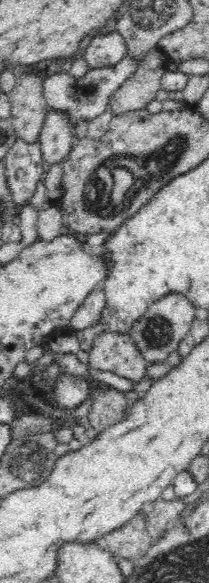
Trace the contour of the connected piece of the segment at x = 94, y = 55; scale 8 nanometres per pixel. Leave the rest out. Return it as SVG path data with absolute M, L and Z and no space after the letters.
M114 31L106 36L98 36L90 40L82 59L86 60L89 68L97 69L118 64L127 56L127 53L126 40Z

